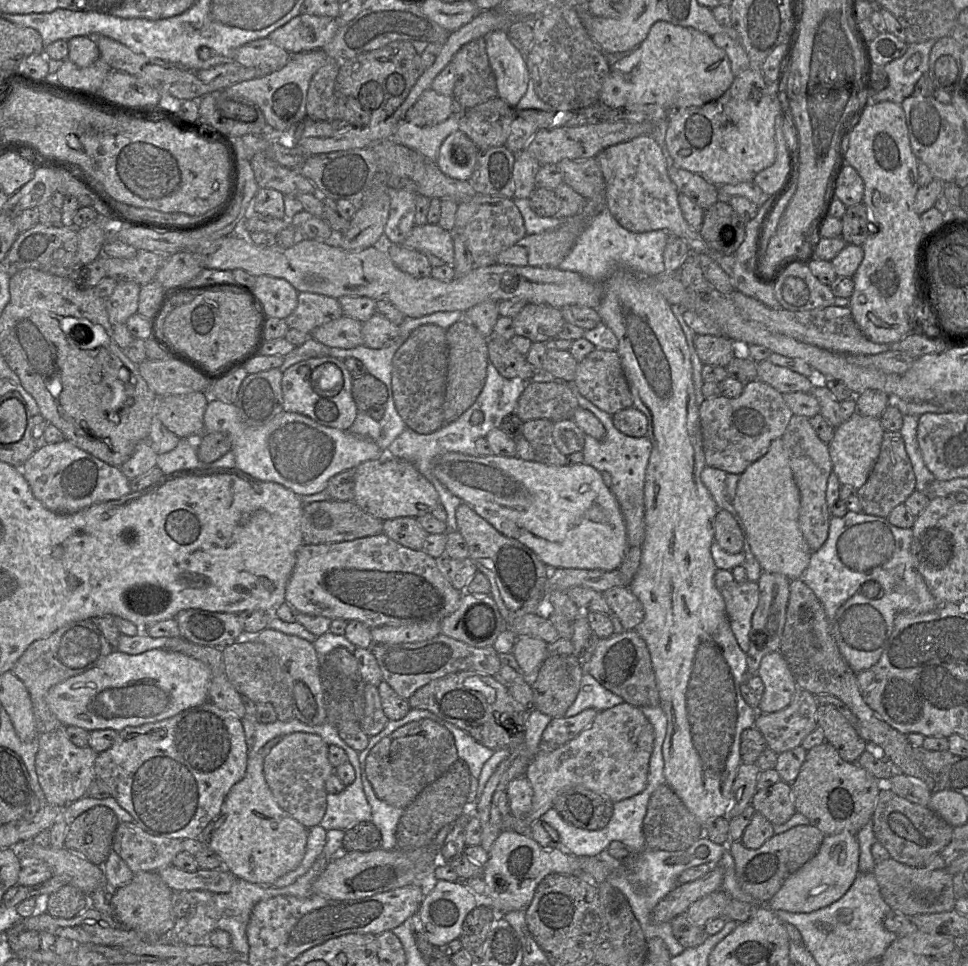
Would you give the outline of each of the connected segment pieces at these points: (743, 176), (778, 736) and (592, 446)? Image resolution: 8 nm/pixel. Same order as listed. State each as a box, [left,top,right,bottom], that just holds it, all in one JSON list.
[[665,67,780,186],[753,687,818,754],[569,383,652,546]]

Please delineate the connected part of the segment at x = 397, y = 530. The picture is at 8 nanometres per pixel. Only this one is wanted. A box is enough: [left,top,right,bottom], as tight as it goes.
[383,517,429,550]

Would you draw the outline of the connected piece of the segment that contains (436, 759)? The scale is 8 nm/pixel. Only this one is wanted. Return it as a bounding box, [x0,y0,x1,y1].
[365,719,458,810]

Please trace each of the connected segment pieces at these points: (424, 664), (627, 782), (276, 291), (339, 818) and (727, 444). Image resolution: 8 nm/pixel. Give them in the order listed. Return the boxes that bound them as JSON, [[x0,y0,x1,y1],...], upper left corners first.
[[371,634,501,700],[504,702,654,834],[253,276,299,319],[320,772,372,830],[699,380,792,475]]

